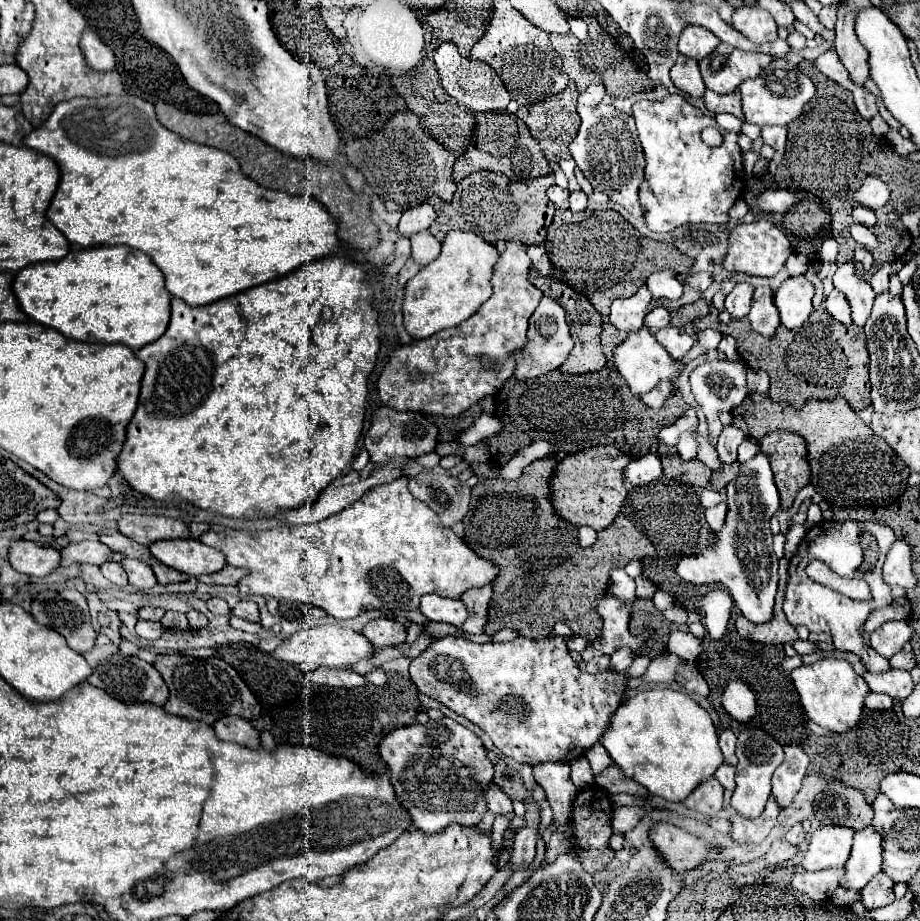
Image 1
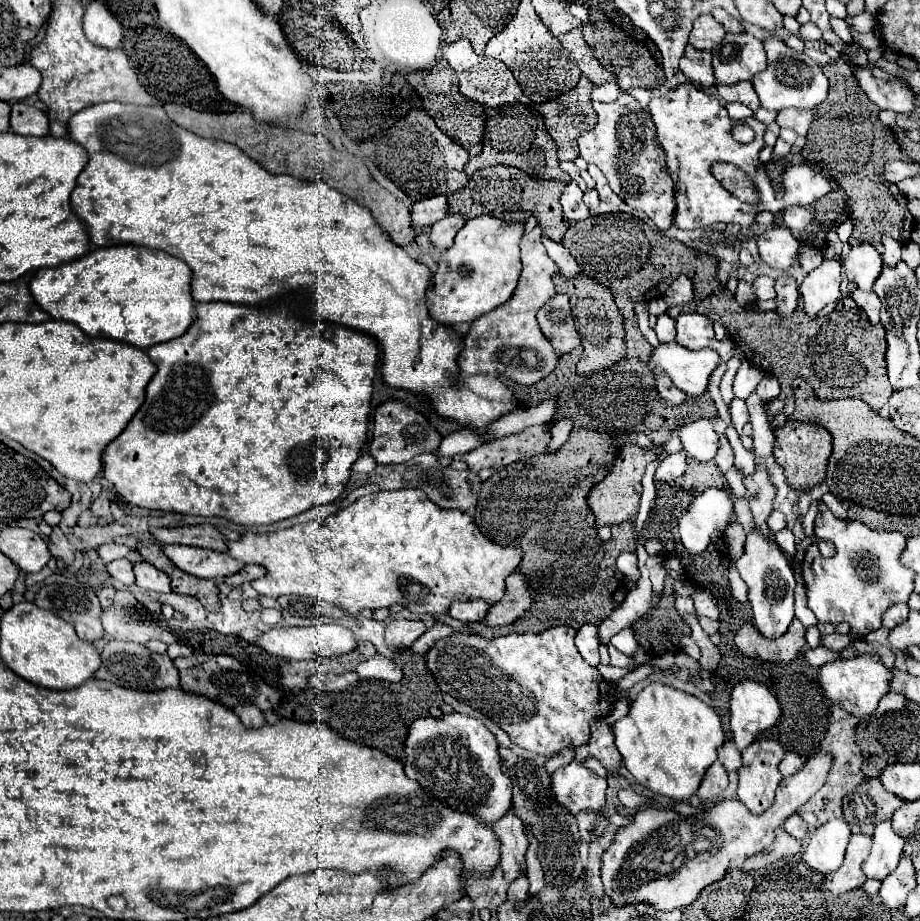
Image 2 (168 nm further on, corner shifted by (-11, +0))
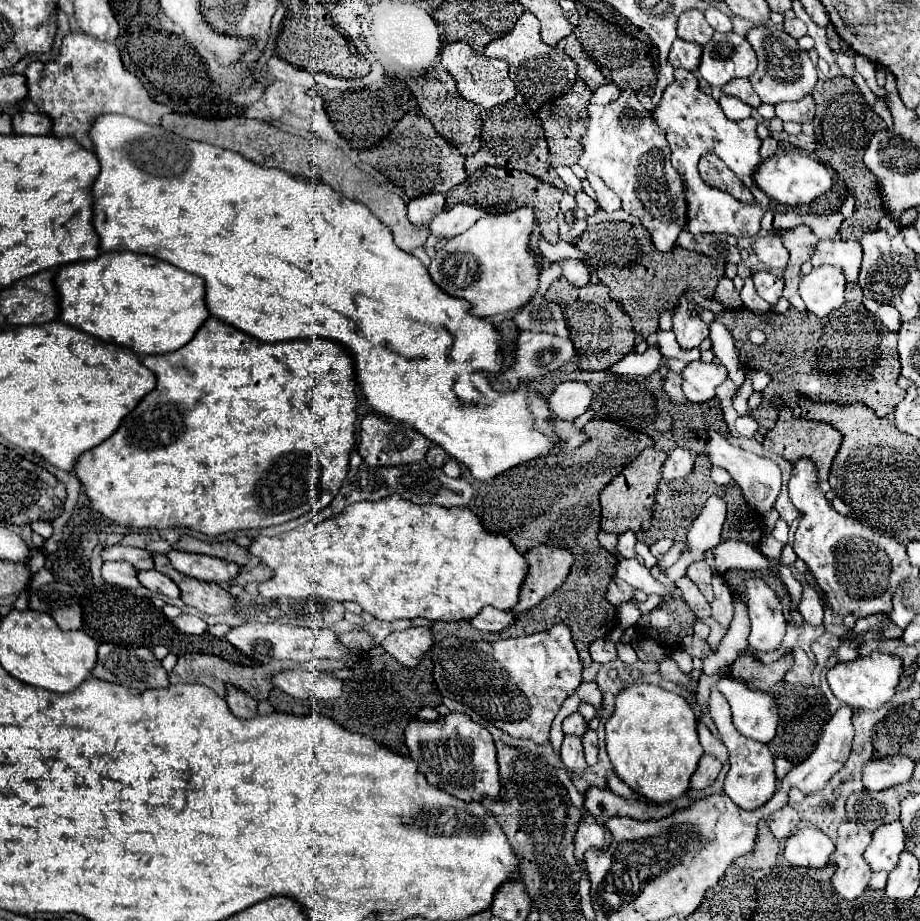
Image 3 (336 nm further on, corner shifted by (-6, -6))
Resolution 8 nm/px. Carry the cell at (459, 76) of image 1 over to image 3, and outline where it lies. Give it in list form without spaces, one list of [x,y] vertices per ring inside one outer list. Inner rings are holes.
[[[453,41],[451,45],[443,47],[441,67],[451,73],[453,81],[459,87],[459,93],[469,93],[475,97],[475,105],[483,105],[483,109],[491,109],[491,105],[503,105],[503,101],[511,101],[511,97],[515,97],[515,85],[511,85],[511,65],[507,65],[507,61],[487,59],[483,53],[475,53],[467,41]],[[489,93],[495,93],[493,101],[489,101]]]

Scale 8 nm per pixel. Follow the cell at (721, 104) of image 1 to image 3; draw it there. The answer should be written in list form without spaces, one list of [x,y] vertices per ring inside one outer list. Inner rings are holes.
[[[743,77],[741,79],[735,79],[735,81],[729,81],[727,85],[723,85],[723,93],[733,95],[733,97],[739,97],[741,101],[745,101],[751,107],[757,107],[761,103],[761,99],[753,91],[749,79],[743,79]]]

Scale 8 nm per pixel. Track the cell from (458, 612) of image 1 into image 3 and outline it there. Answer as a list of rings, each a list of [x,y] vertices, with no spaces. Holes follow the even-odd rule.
[[[485,607],[477,617],[471,619],[471,625],[479,631],[489,631],[489,633],[497,633],[503,631],[505,627],[513,625],[517,621],[517,617],[511,611],[501,611],[495,607]]]

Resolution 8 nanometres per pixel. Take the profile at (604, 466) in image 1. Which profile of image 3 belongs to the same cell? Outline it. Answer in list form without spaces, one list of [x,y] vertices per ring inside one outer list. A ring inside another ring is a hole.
[[[653,447],[643,449],[631,465],[627,465],[615,481],[611,481],[603,493],[601,493],[601,529],[607,533],[625,533],[625,531],[647,531],[651,527],[653,519],[653,505],[655,505],[655,493],[657,485],[661,481],[661,467],[667,459],[665,451],[653,451]]]

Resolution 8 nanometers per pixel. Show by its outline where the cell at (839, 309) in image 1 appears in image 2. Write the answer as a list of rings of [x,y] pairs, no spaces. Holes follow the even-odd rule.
[[[854,289],[854,291],[852,291],[852,299],[854,299],[854,303],[868,315],[868,321],[870,321],[870,323],[878,323],[878,321],[880,321],[880,319],[878,319],[878,313],[880,313],[882,303],[880,303],[880,299],[878,299],[876,293],[868,293],[868,291]]]

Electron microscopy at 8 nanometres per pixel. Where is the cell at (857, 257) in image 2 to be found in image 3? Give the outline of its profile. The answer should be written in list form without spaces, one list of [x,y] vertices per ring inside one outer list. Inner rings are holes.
[[[829,237],[829,239],[821,239],[817,243],[817,249],[811,257],[811,263],[815,267],[819,265],[839,265],[847,277],[847,281],[857,281],[859,275],[859,267],[861,267],[861,245],[855,239],[837,239],[837,237]]]

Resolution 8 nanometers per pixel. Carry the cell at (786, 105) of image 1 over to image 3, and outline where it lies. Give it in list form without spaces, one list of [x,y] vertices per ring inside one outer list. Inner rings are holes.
[[[769,23],[749,29],[745,39],[751,43],[751,47],[755,49],[757,59],[759,59],[759,65],[757,65],[755,73],[749,77],[749,81],[763,103],[775,105],[779,101],[797,101],[813,91],[813,87],[817,83],[817,69],[815,69],[811,57],[807,55],[807,51],[803,51],[797,45],[797,39],[793,39],[781,27],[773,27]]]

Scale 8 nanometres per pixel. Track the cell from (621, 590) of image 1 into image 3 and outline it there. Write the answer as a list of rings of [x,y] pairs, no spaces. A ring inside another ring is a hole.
[[[621,559],[615,571],[615,577],[627,581],[629,585],[643,589],[647,595],[659,595],[659,597],[667,597],[669,593],[673,593],[677,589],[675,583],[663,585],[657,579],[653,579],[653,575],[649,573],[649,569],[645,565],[641,565],[637,559]]]

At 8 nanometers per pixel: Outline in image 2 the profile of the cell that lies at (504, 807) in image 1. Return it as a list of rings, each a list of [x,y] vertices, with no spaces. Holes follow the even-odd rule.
[[[508,811],[500,821],[496,821],[494,831],[502,843],[502,855],[500,855],[500,865],[506,873],[506,877],[510,881],[514,881],[514,877],[520,873],[522,863],[524,863],[524,855],[526,855],[526,847],[528,847],[528,839],[522,831],[522,823],[520,817],[516,815],[516,811]]]

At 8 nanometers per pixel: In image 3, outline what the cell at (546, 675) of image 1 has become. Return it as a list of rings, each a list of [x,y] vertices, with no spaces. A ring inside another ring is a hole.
[[[565,623],[553,625],[547,631],[515,637],[515,639],[501,639],[501,641],[469,641],[469,639],[443,639],[437,641],[431,649],[433,655],[433,677],[439,693],[443,697],[455,699],[459,703],[469,705],[477,711],[483,719],[489,719],[495,727],[503,729],[511,737],[533,739],[537,743],[549,741],[549,727],[561,709],[561,703],[581,685],[581,661],[577,649],[571,639],[571,629]]]

